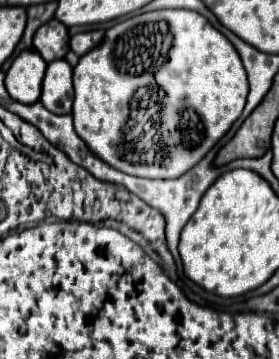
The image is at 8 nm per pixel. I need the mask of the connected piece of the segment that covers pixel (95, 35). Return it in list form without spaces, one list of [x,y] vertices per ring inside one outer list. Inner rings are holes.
[[[88,30],[88,32],[80,32],[80,34],[74,34],[70,38],[70,48],[74,54],[78,56],[84,56],[86,52],[90,52],[94,46],[98,46],[104,38],[104,30]]]

